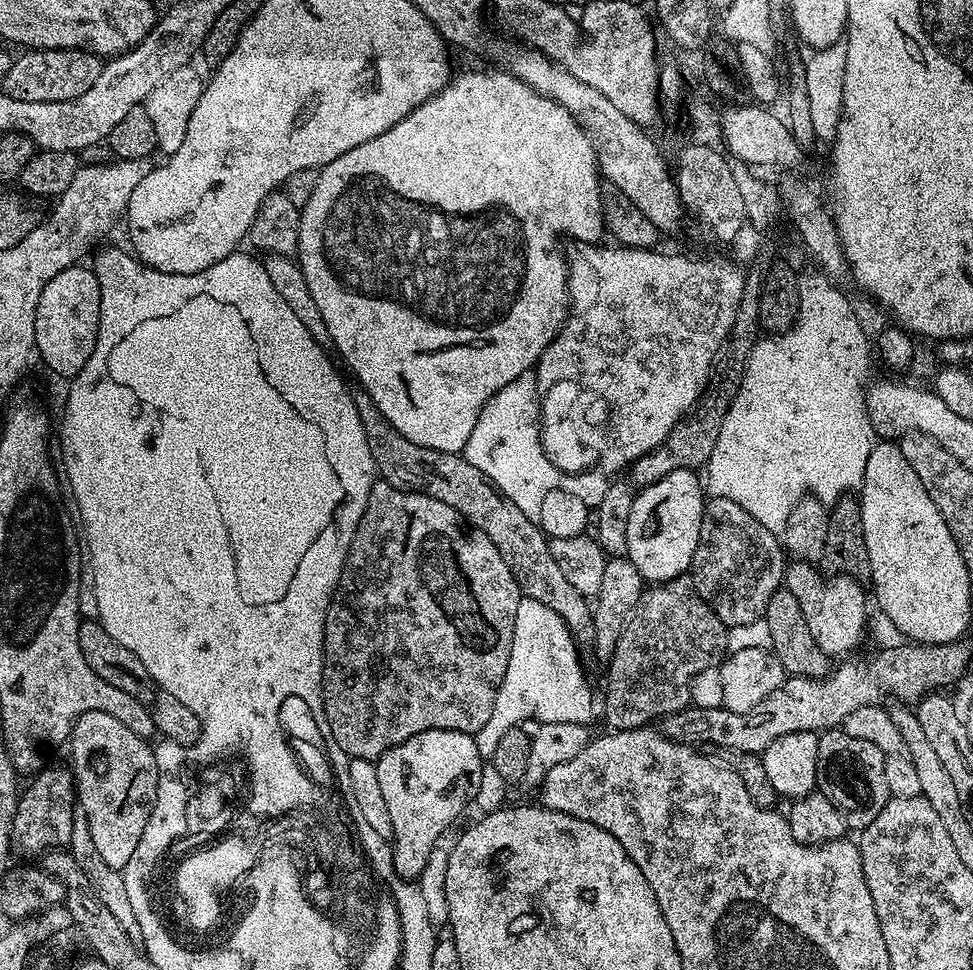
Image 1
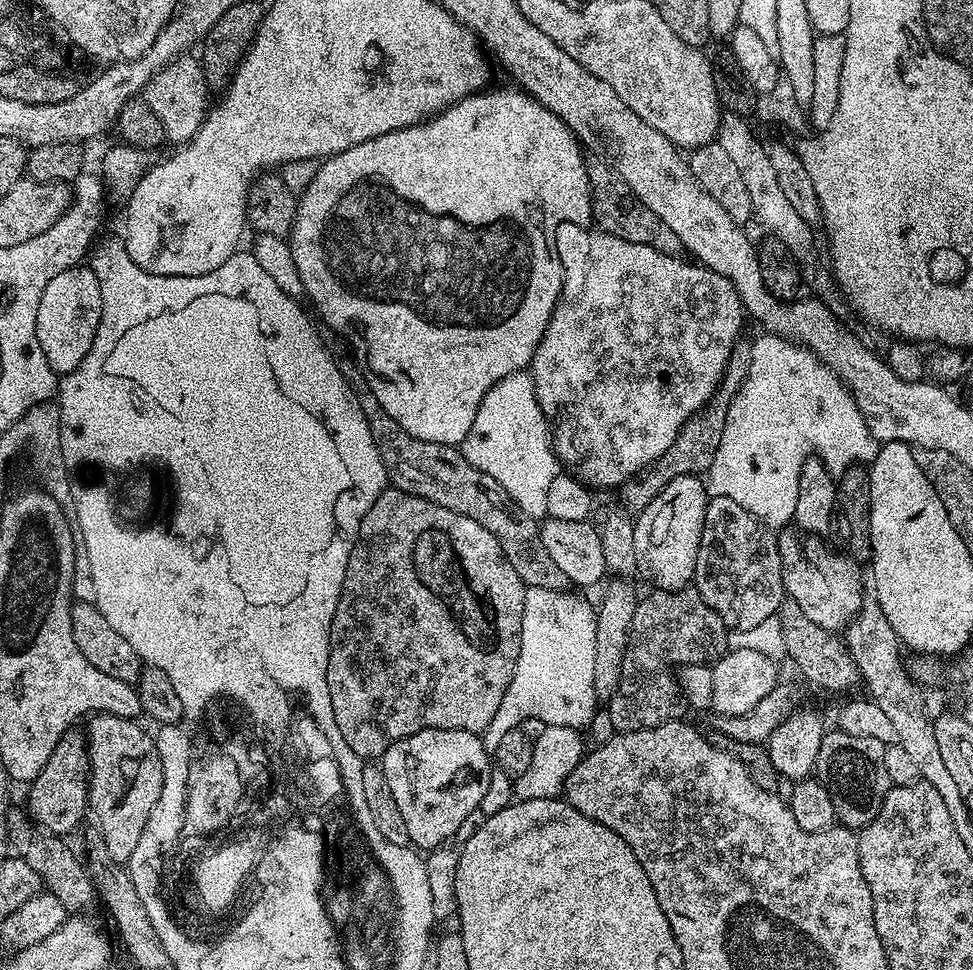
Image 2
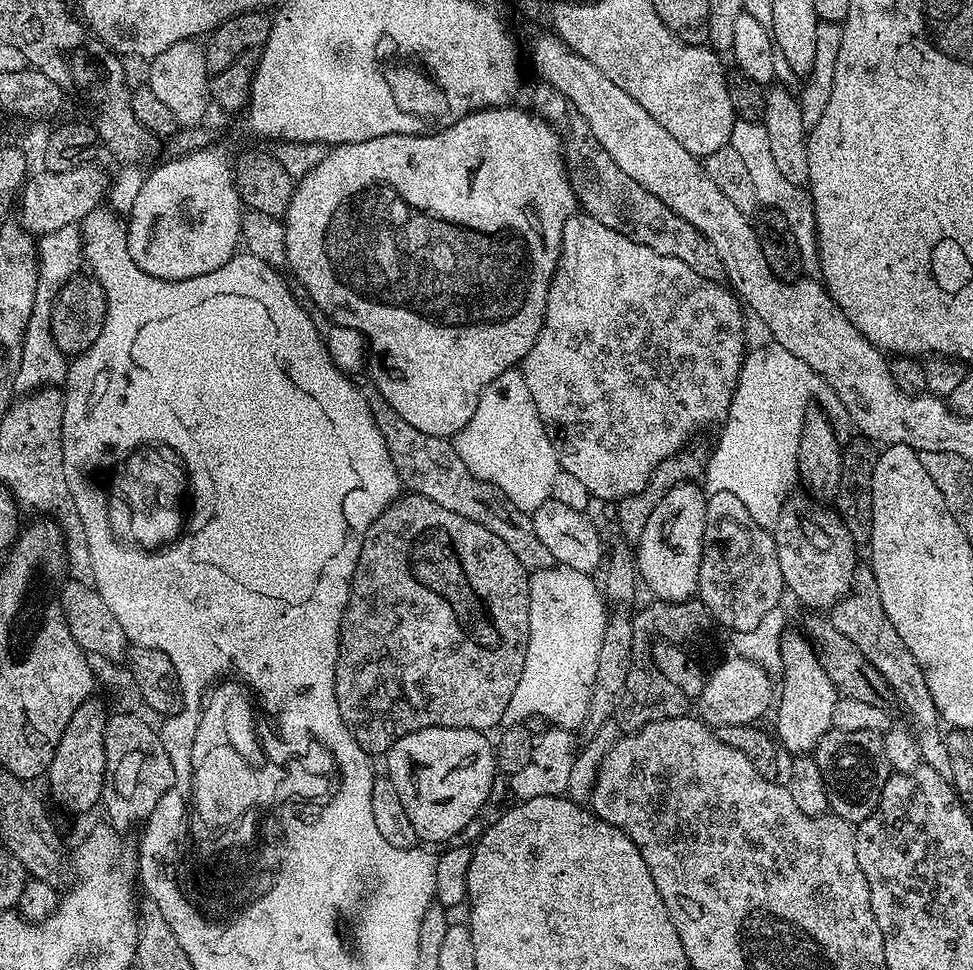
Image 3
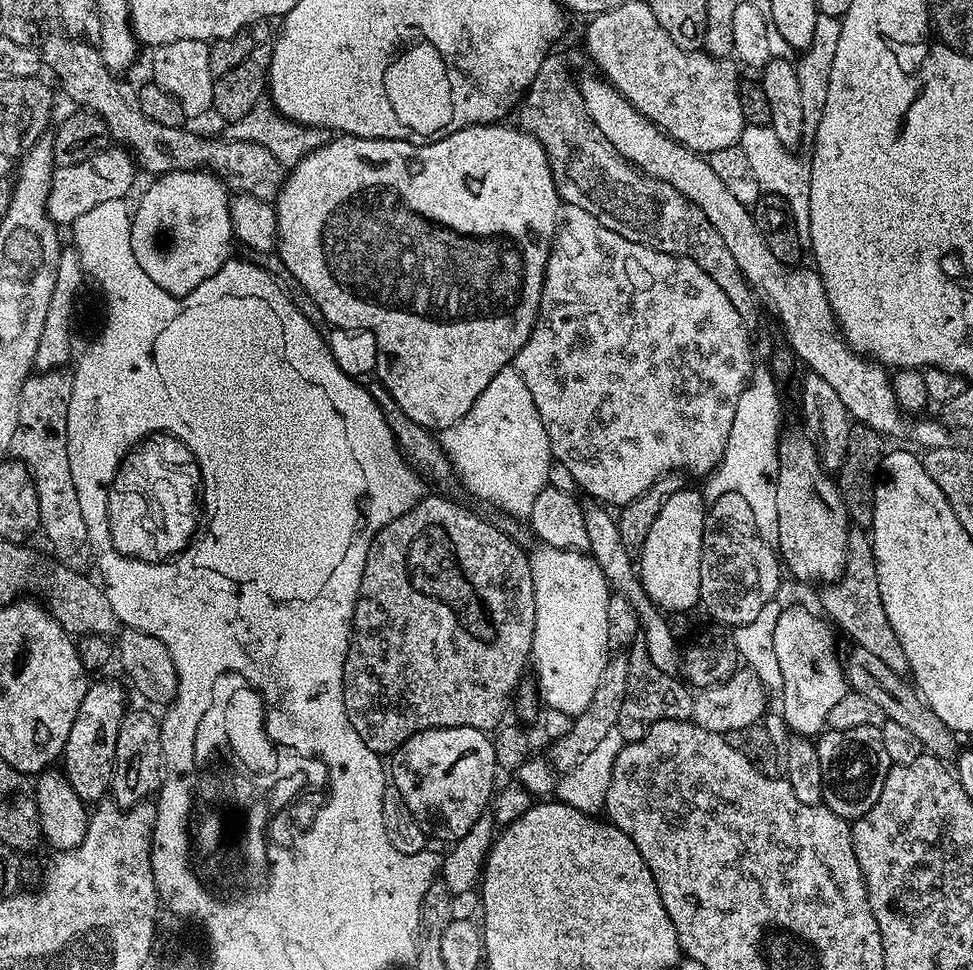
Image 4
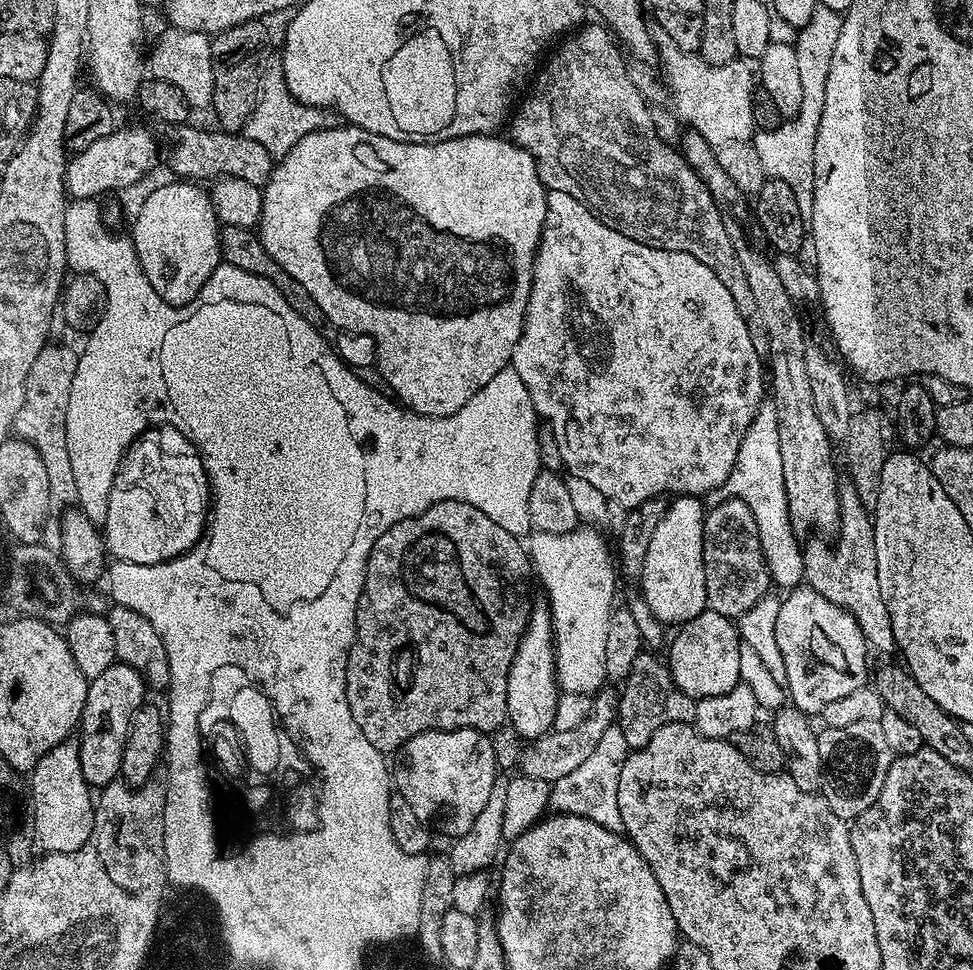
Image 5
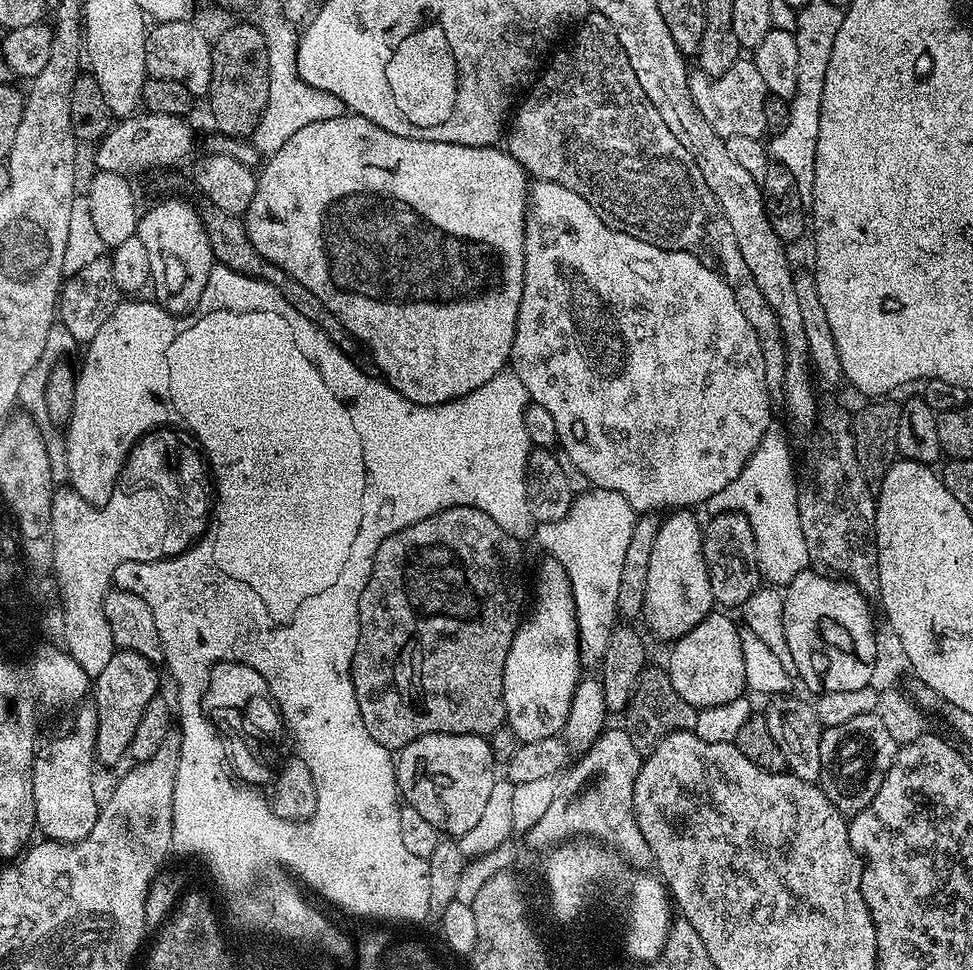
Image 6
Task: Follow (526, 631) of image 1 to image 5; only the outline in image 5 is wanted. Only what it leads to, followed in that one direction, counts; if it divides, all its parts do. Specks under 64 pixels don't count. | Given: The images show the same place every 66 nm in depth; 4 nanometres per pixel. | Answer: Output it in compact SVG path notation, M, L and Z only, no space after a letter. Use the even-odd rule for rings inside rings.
M577 526L572 532L563 532L562 534L550 534L549 532L531 533L532 537L526 540L526 551L530 557L531 567L534 569L534 576L540 579L542 587L548 591L546 603L548 611L552 614L552 639L556 649L556 678L559 687L564 692L581 692L585 694L595 694L605 687L608 675L606 674L606 629L610 626L610 614L612 613L616 600L616 580L618 581L618 568L614 563L614 556L608 553L608 544L595 532L592 526Z

